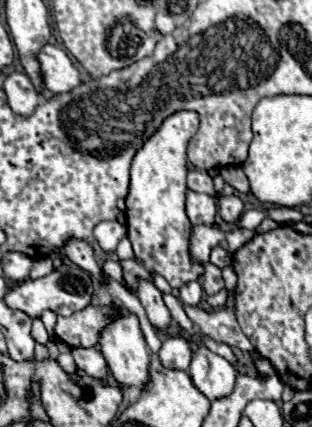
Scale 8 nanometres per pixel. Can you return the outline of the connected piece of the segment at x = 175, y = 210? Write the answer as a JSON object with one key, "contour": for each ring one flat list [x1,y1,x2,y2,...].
{"contour":[[176,112,176,116,170,116,164,120,160,126,160,132,150,136,140,152,136,152,132,168,130,168,130,192,126,196,126,230,128,230,128,240,134,250,134,260,120,260,122,272,124,272,124,282,128,290,136,292,140,280,152,280,152,274,160,274,168,280,170,286,180,288,192,280,198,280,200,274,204,272,204,266,194,262,190,256,190,234,192,234,192,224,186,216,184,210,184,200,186,200,186,144,188,140,196,134,198,128,198,116,196,112]]}

